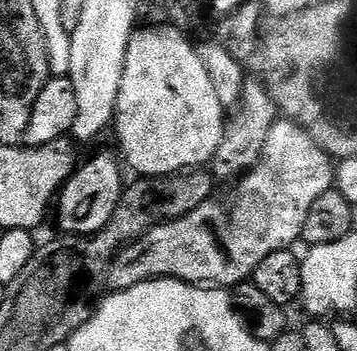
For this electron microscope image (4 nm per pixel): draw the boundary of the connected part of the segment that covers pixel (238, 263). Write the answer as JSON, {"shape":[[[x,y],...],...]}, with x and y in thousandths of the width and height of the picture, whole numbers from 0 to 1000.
{"shape":[[[807,336],[779,339],[770,359],[759,359],[759,382],[748,382],[748,416],[737,416],[737,439],[731,459],[711,473],[700,490],[686,493],[661,516],[664,538],[653,547],[653,573],[644,575],[641,593],[608,581],[605,567],[580,573],[569,587],[557,587],[557,598],[535,598],[535,610],[504,615],[496,627],[473,627],[462,638],[434,644],[412,667],[401,667],[387,684],[375,684],[367,695],[353,695],[317,741],[317,755],[305,764],[303,818],[317,832],[342,832],[367,815],[389,815],[415,798],[518,798],[527,809],[560,809],[566,815],[605,815],[633,826],[650,823],[655,815],[683,809],[706,789],[709,772],[725,758],[725,746],[737,746],[737,735],[748,735],[759,724],[770,724],[796,707],[818,709],[821,692],[843,684],[843,658],[849,655],[849,632],[860,632],[860,610],[871,610],[871,587],[882,575],[882,564],[894,564],[894,553],[924,544],[938,524],[938,467],[910,425],[891,416],[877,402],[874,387],[852,370],[838,353],[824,353]]]}

